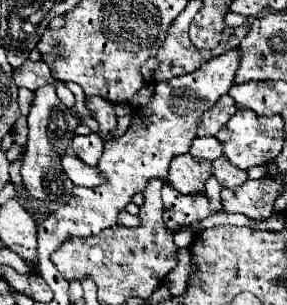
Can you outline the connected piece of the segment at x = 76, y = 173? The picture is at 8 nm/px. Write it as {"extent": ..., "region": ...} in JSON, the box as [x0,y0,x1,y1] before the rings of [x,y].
{"extent":[61,155,105,187],"region":[[[63,155],[61,163],[67,177],[79,187],[97,187],[105,183],[103,173],[97,167],[87,167],[87,163],[83,163],[81,159],[75,159],[75,155]]]}

